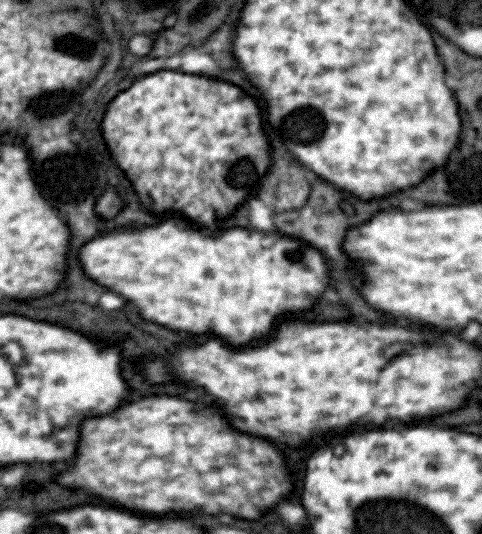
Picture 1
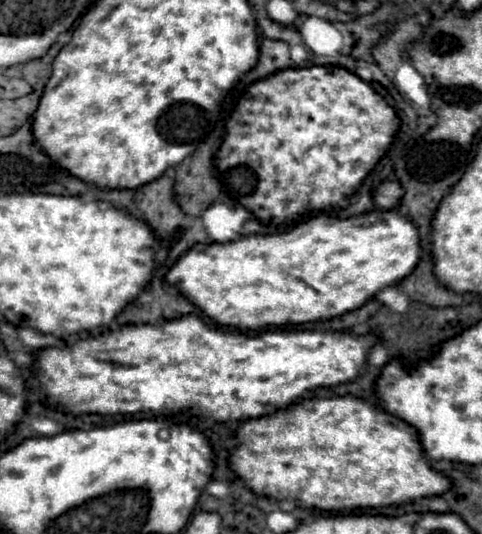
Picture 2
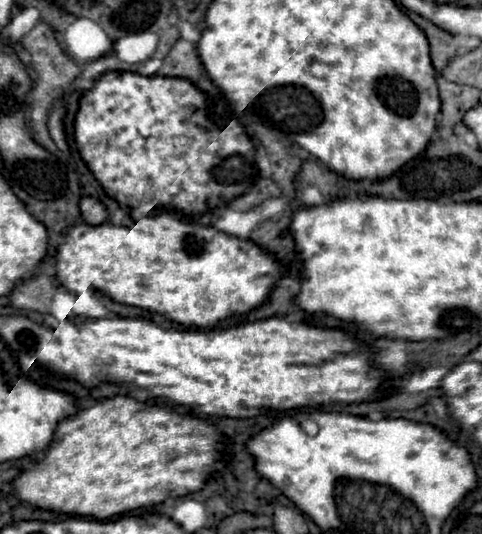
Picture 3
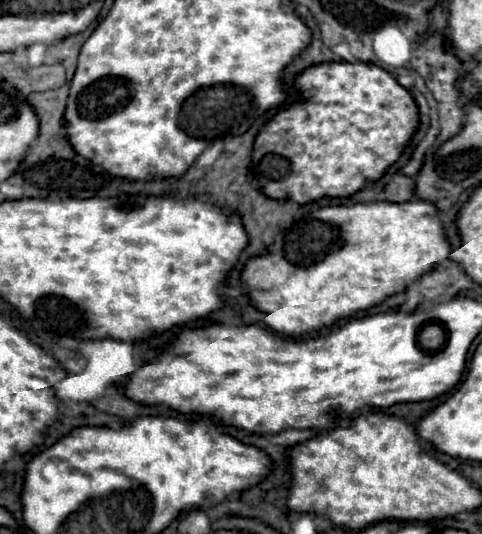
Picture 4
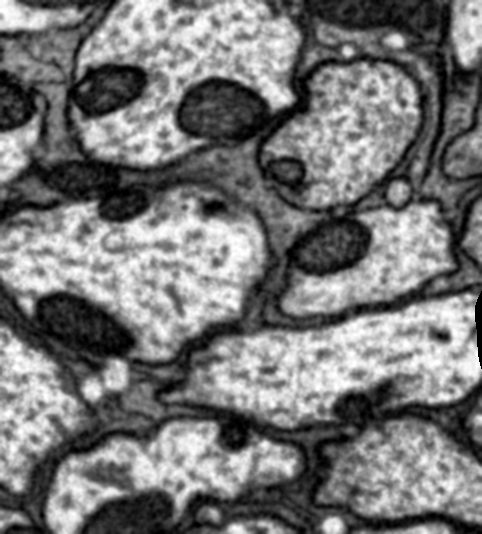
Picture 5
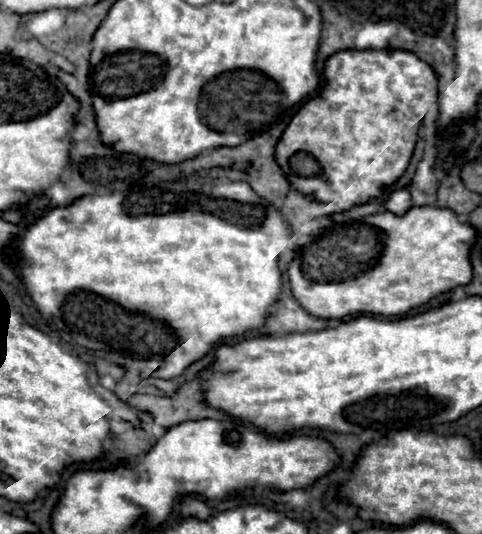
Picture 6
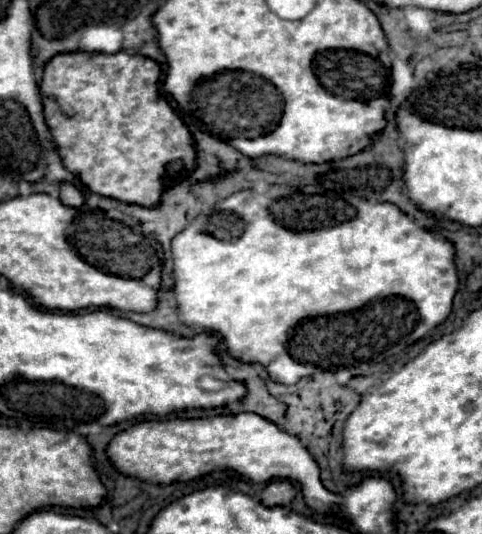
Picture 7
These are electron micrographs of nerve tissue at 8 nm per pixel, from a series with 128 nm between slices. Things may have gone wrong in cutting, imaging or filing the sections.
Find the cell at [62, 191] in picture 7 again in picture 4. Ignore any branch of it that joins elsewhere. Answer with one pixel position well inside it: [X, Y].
[399, 190]

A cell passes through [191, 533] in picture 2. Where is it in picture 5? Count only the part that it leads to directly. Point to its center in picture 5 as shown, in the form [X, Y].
[207, 512]

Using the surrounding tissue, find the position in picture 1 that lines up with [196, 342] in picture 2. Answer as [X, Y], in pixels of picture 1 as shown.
[281, 349]

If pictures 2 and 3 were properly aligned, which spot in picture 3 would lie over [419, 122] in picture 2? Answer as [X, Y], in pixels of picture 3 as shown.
[61, 136]

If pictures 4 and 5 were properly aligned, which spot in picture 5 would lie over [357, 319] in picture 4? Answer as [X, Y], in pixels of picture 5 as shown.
[364, 312]

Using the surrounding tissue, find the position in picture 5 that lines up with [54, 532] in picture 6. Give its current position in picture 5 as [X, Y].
[61, 528]

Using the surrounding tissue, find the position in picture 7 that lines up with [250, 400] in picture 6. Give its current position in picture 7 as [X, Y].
[222, 393]

